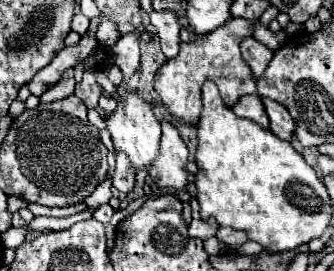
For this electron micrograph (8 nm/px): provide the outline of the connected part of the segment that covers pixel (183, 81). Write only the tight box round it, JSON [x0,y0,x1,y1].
[154,19,256,125]

